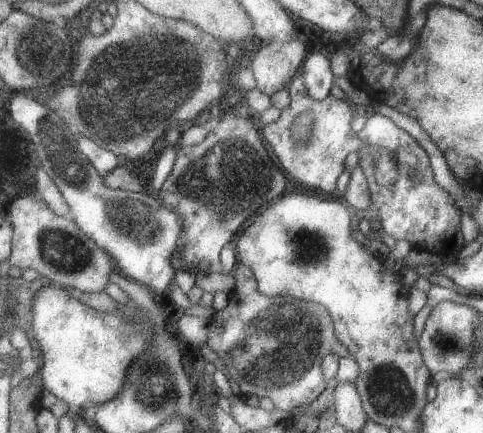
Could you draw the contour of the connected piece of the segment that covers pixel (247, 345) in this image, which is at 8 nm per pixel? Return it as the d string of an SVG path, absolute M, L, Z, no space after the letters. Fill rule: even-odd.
M241 264L237 270L237 288L230 294L231 304L227 310L219 310L212 317L209 346L227 363L231 375L242 386L244 398L256 395L270 398L277 403L278 409L294 412L298 407L309 406L317 401L329 387L324 373L327 355L335 353L341 358L353 356L353 353L338 337L332 312L325 305L291 297L272 297L260 289L255 271Z

